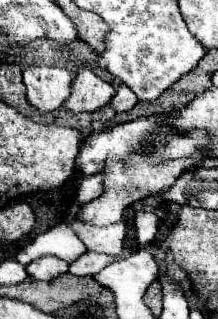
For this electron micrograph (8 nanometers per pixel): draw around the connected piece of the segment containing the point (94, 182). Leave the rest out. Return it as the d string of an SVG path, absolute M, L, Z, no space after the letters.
M92 174L88 178L84 178L78 186L78 192L76 192L76 202L78 206L82 204L88 204L90 200L98 198L102 194L102 188L104 188L104 178L102 174Z

